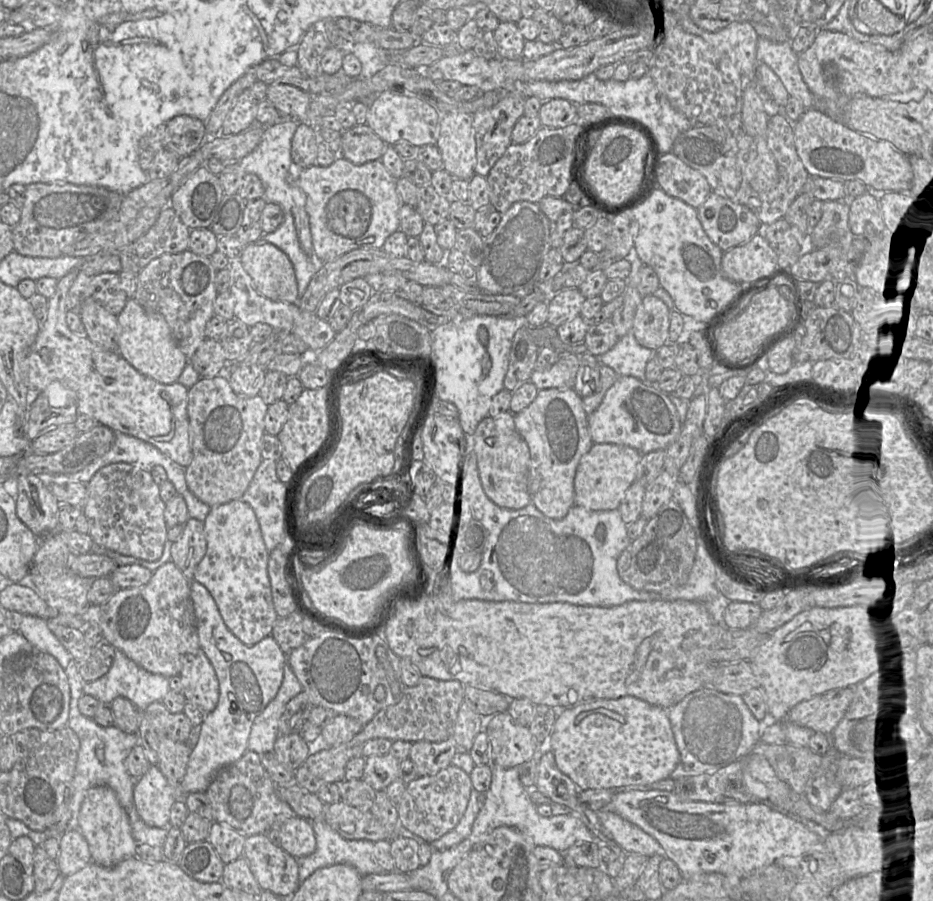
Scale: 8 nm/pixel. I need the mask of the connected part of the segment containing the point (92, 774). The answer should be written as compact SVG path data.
M72 659L65 668L65 672L69 680L71 691L69 719L66 725L75 731L81 740L73 781L76 795L72 804L72 824L74 824L74 820L77 816L86 792L92 787L105 785L116 793L121 806L128 816L134 839L141 843L146 843L154 847L162 848L167 837L168 827L151 827L146 825L140 818L137 813L133 797L136 778L130 775L124 765L124 761L131 750L139 743L139 736L137 735L137 732L128 734L123 732L115 725L110 727L102 727L98 725L92 718L83 716L79 711L78 701L84 694L83 685L85 682L78 672L77 662Z

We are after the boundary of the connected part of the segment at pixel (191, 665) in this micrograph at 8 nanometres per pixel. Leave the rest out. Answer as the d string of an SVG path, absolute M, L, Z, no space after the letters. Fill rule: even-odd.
M203 651L186 655L178 676L187 702L195 704L204 713L210 713L216 708L219 682L213 665Z

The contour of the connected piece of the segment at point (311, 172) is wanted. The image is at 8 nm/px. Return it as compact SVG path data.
M340 156L329 166L313 164L297 171L296 184L305 193L314 254L323 263L356 249L381 249L386 239L399 230L399 210L403 204L396 191L396 180L380 159L353 164Z

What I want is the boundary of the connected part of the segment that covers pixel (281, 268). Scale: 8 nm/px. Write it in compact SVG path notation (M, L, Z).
M260 242L248 244L239 259L262 296L287 303L297 303L300 293L293 264L277 246Z

